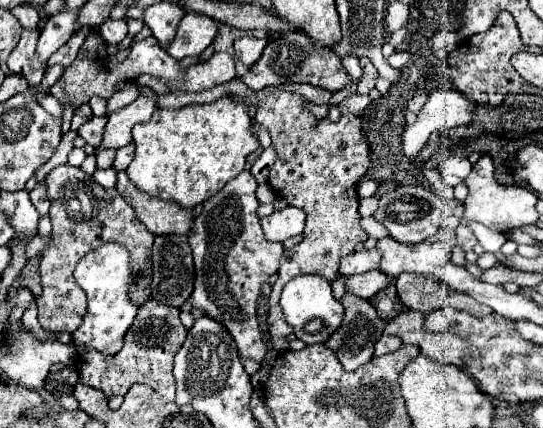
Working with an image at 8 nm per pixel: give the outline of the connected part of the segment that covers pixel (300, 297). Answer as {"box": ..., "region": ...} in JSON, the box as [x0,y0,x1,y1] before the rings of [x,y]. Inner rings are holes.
{"box":[280,275,344,345],"region":[[[302,275],[292,279],[282,291],[280,305],[284,309],[286,321],[294,327],[294,335],[306,345],[324,343],[326,339],[330,339],[330,335],[342,325],[342,319],[344,319],[342,301],[334,297],[330,281],[320,275]]]}

